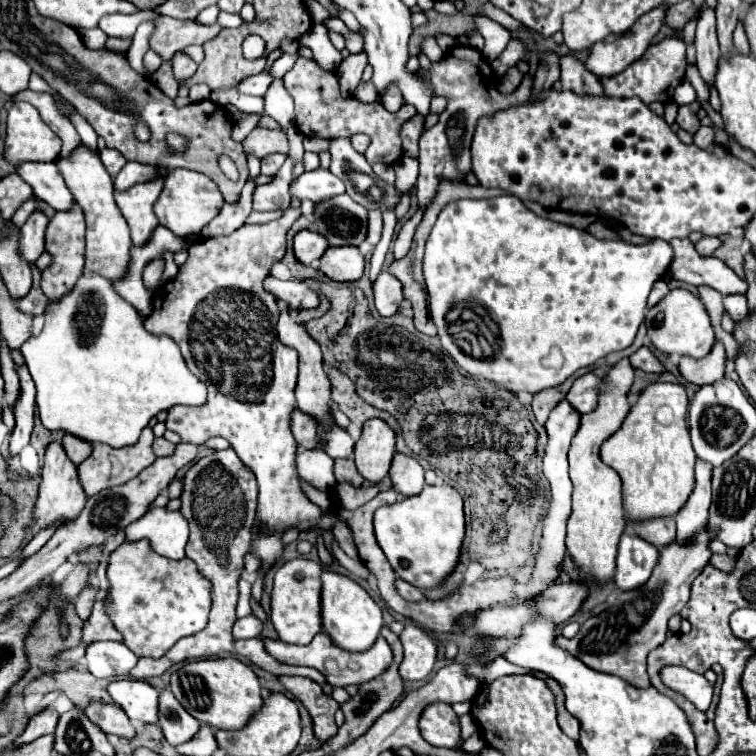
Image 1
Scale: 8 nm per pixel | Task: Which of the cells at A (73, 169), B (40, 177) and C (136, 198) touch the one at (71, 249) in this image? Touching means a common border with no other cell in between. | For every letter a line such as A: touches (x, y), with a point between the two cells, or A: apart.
A: touches (85, 232)
B: touches (67, 210)
C: apart

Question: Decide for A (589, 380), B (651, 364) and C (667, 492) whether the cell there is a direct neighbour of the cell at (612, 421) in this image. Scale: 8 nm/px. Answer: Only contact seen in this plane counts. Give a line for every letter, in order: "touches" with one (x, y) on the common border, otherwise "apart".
A: touches (597, 399)
B: touches (630, 363)
C: touches (613, 468)

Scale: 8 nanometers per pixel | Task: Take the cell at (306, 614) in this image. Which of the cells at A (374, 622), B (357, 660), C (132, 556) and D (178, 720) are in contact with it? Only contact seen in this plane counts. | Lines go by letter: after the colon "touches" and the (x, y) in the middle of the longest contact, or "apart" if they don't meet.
A: touches (321, 601)
B: touches (300, 644)
C: apart
D: apart

